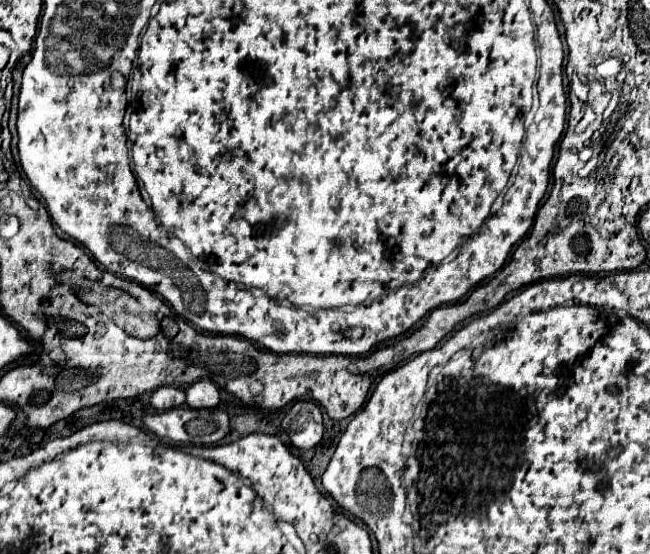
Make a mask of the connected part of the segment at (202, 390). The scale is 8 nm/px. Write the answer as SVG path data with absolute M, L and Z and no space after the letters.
M199 380L191 384L185 394L187 394L185 404L195 410L201 410L201 408L213 410L219 404L219 390L215 384L211 384L211 380Z

